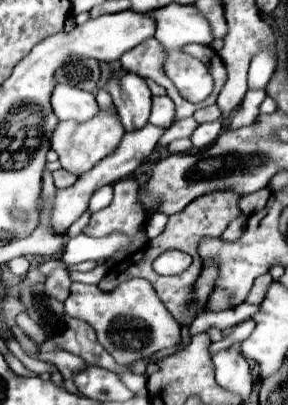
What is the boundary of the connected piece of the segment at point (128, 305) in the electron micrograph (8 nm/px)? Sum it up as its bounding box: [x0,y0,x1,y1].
[64,277,180,365]

